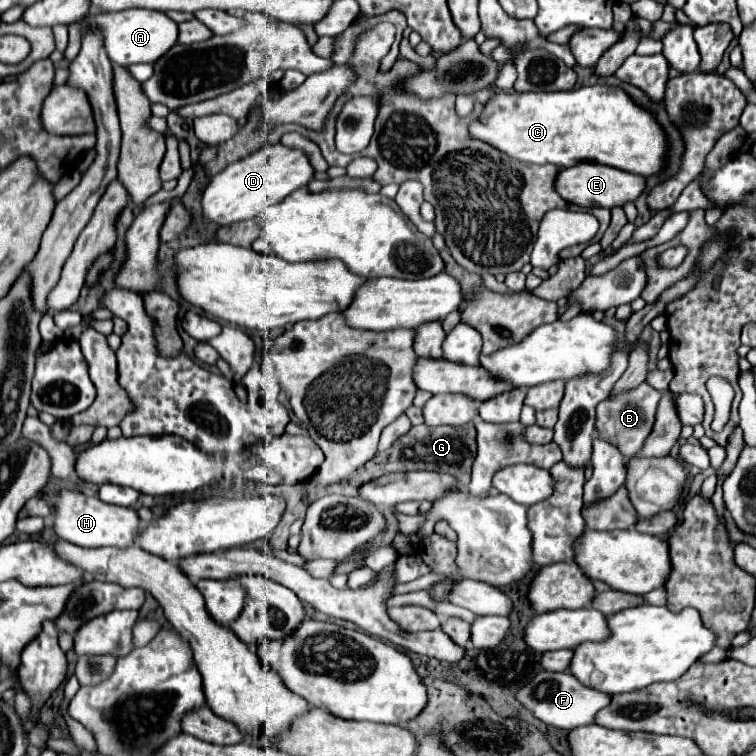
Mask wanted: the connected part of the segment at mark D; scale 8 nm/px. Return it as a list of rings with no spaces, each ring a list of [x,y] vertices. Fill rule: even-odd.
[[[266,143],[262,149],[254,151],[254,155],[230,163],[230,167],[212,177],[202,197],[202,213],[208,221],[220,225],[252,219],[260,215],[262,209],[280,203],[292,191],[308,185],[312,177],[314,167],[302,149],[284,147],[282,143]]]

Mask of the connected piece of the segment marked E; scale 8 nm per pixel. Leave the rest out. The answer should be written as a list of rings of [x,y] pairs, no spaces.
[[[582,161],[576,167],[560,169],[556,175],[556,181],[554,181],[554,189],[568,203],[574,203],[580,207],[608,207],[608,209],[612,209],[616,205],[634,201],[644,189],[644,177],[616,169],[616,167],[600,165],[594,161]]]

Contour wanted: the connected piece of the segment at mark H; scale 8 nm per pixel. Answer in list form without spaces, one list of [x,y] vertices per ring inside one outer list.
[[[60,489],[52,499],[52,507],[56,535],[80,547],[130,547],[138,535],[138,515],[134,509],[106,505],[98,497],[88,497],[80,491]]]

